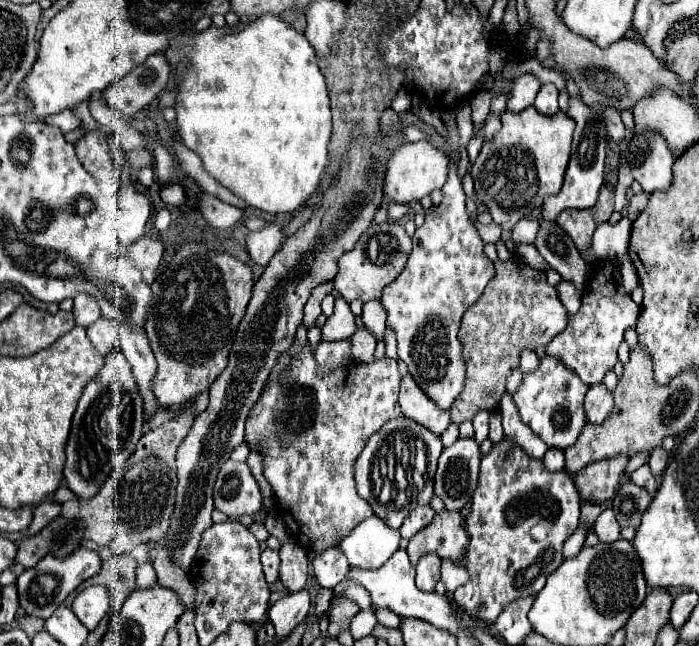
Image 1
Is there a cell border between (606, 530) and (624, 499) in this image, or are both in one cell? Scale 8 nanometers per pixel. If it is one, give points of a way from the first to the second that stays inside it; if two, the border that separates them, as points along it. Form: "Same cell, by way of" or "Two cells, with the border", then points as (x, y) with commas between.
Two cells, with the border (609, 504), (611, 508), (614, 510), (616, 519), (618, 520), (618, 523), (621, 525), (621, 528)

